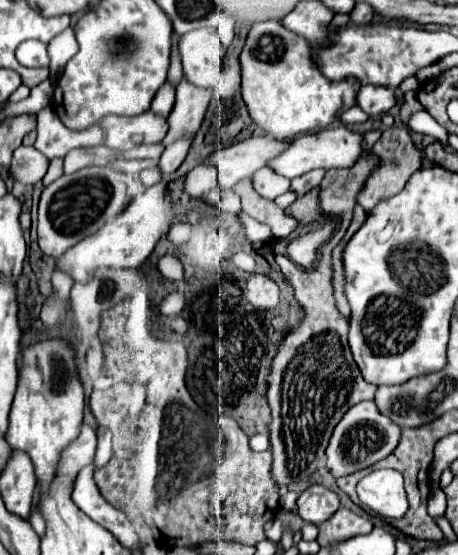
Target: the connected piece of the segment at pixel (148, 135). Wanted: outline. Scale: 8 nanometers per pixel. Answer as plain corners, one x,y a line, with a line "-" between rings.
151,110
135,118
107,116
101,126
105,130
105,144
119,150
129,150
143,142
161,142
167,136
167,118
151,114

